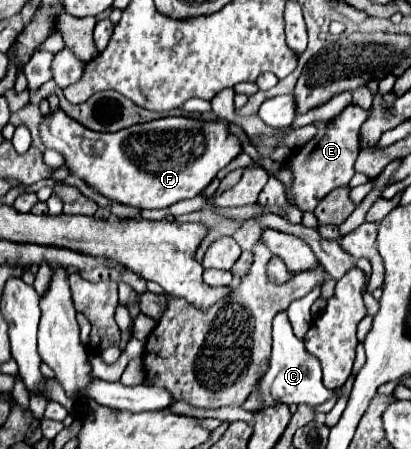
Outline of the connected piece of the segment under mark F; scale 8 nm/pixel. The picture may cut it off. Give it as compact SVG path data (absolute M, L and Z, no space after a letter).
M62 108L50 110L42 116L40 138L48 150L56 150L64 156L64 166L70 174L82 178L90 188L106 196L108 200L136 206L136 208L166 208L178 200L198 196L234 156L242 152L240 140L224 126L224 122L206 122L186 116L168 116L144 124L134 124L118 132L94 132L72 120Z

